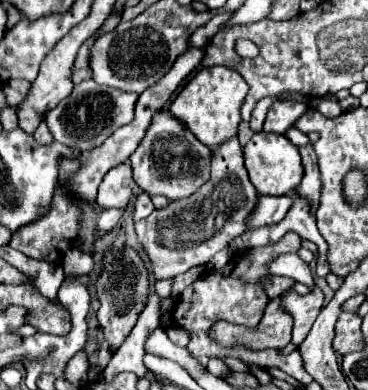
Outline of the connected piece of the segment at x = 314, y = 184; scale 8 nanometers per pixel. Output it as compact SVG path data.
M304 146L300 148L302 154L302 164L304 164L304 178L300 182L300 186L296 186L296 194L308 202L310 206L310 214L314 214L320 206L320 170L318 170L318 162L316 162L316 154L312 146Z

